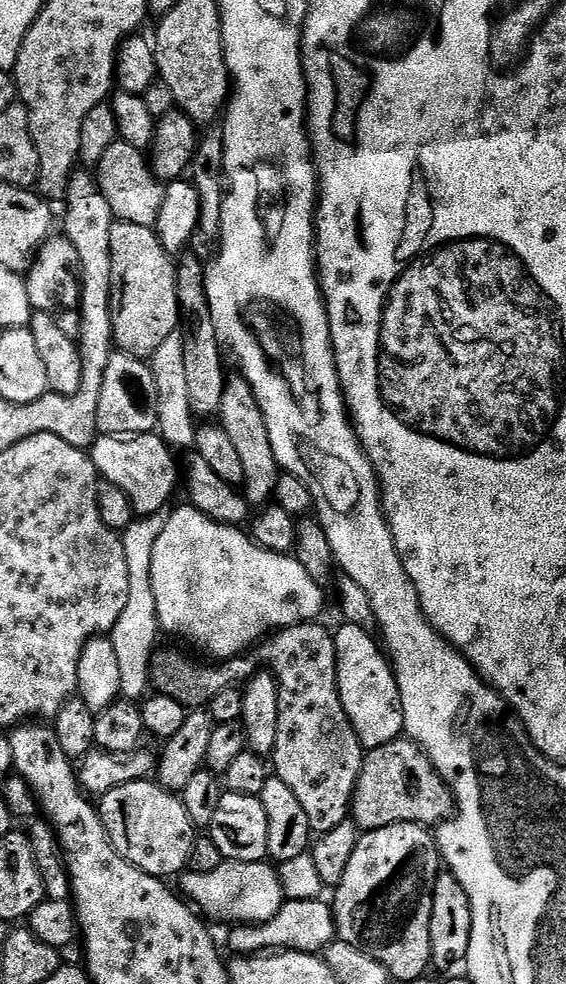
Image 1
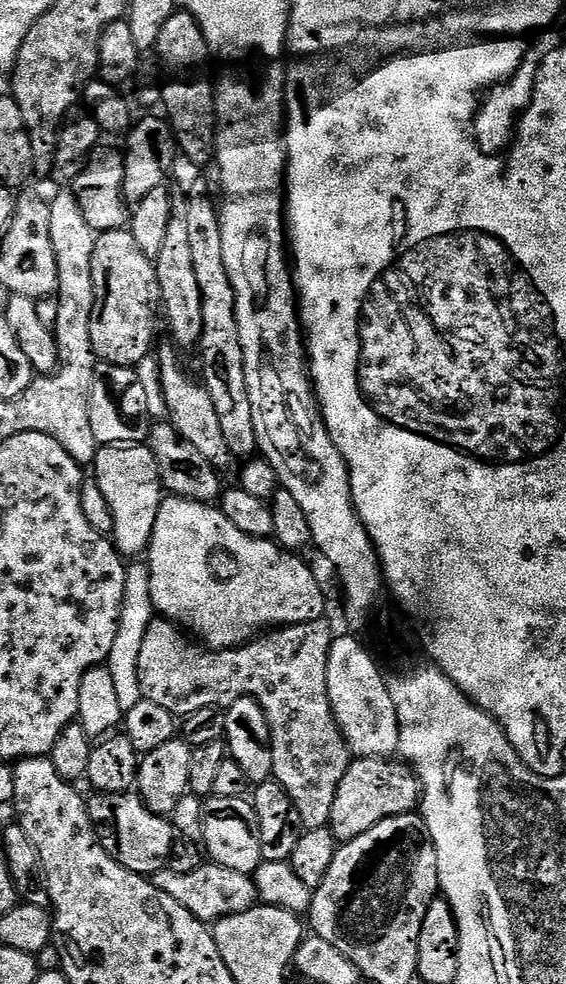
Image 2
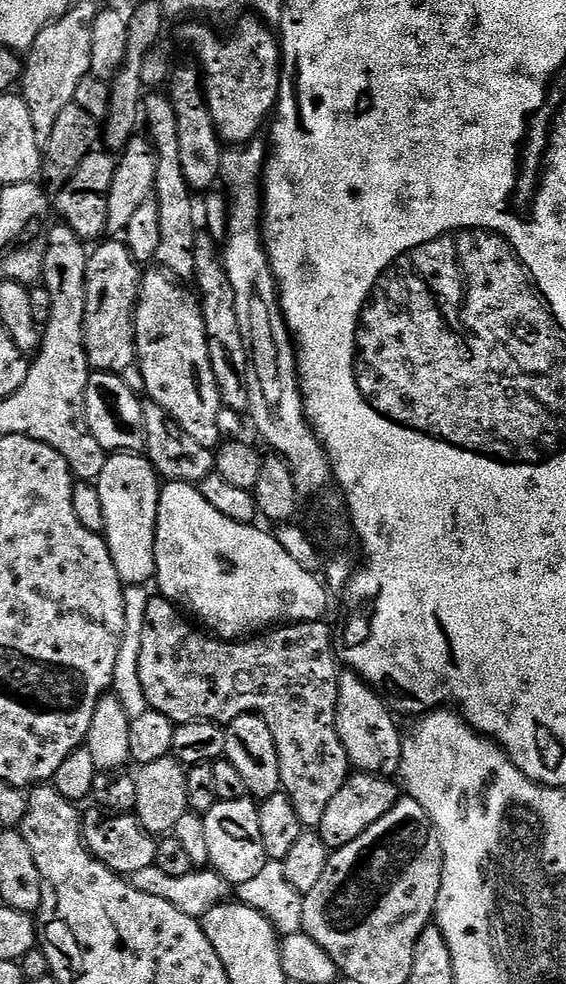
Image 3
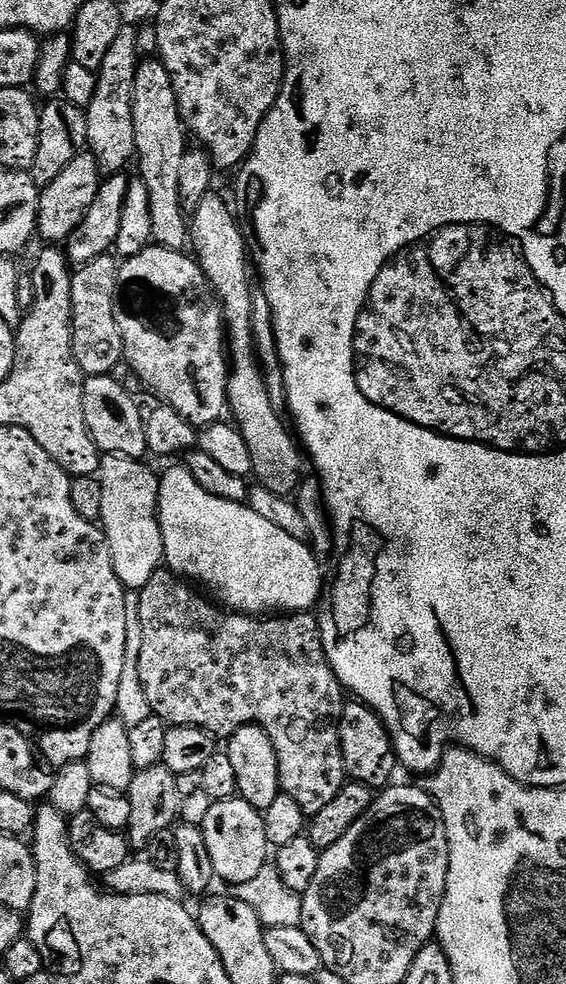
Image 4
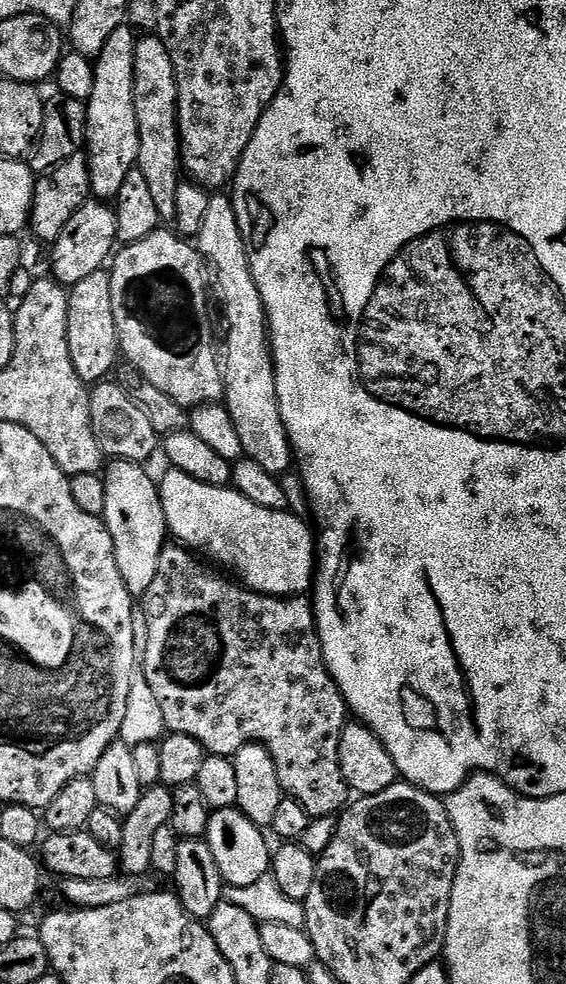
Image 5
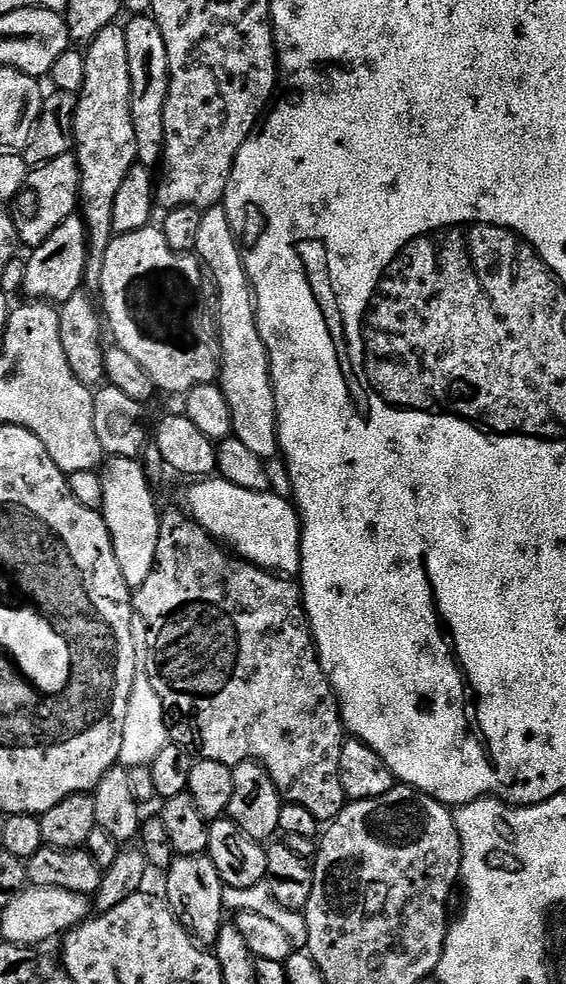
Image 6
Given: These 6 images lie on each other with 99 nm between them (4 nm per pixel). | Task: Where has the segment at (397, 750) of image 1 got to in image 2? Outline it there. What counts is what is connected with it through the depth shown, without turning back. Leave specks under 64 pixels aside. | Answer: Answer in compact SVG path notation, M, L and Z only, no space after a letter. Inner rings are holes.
M396 758L353 759L338 786L334 810L330 814L330 827L337 841L347 842L366 834L386 818L416 812L420 807L422 789L416 771Z

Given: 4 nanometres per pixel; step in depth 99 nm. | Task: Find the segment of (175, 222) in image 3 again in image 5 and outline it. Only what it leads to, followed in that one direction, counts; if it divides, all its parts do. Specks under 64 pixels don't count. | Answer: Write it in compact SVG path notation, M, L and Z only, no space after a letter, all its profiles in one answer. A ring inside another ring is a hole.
M144 34L136 41L134 50L134 114L138 122L138 158L136 167L142 170L158 209L161 221L175 221L174 206L178 199L178 186L182 183L180 162L180 131L176 121L176 75L170 50L155 34Z

